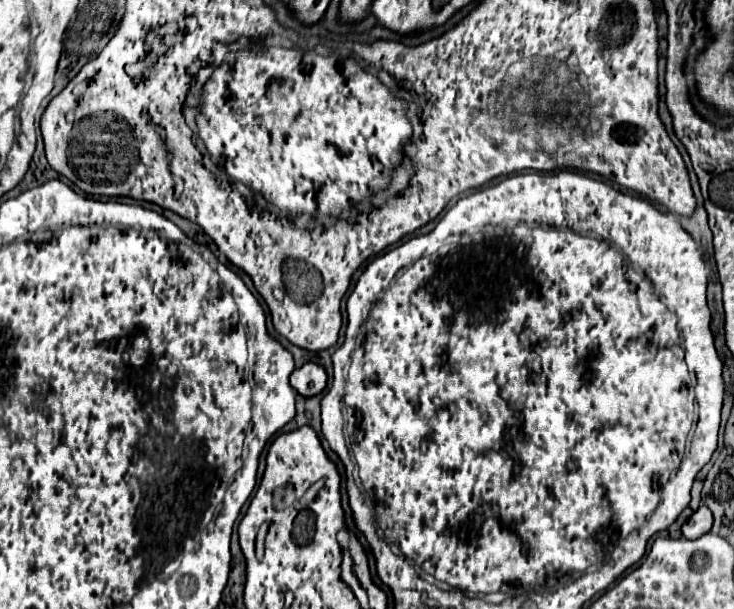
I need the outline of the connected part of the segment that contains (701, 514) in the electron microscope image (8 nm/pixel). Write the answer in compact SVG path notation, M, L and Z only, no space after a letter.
M699 505L699 509L681 525L681 533L687 539L697 539L699 535L707 533L713 525L713 515L705 505Z

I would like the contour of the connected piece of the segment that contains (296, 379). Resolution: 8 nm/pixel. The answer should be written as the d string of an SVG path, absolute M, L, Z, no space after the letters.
M305 363L303 367L295 369L289 379L291 387L303 395L303 397L313 397L321 393L327 387L327 373L321 365L317 363Z

